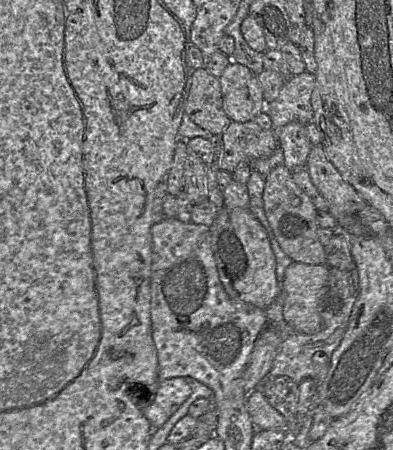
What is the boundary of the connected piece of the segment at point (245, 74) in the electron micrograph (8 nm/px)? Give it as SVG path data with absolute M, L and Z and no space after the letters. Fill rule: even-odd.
M231 61L219 81L223 110L231 121L244 123L266 110L257 75L246 66Z

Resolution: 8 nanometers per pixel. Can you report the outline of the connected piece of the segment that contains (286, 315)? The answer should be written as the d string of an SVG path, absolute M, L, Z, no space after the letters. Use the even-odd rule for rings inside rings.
M292 262L281 281L283 289L283 318L290 329L302 334L315 334L322 326L321 310L328 290L329 267Z

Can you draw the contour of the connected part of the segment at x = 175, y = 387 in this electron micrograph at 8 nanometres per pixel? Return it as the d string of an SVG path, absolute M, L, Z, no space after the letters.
M183 377L159 380L153 402L141 409L153 430L160 428L186 401L191 387Z

